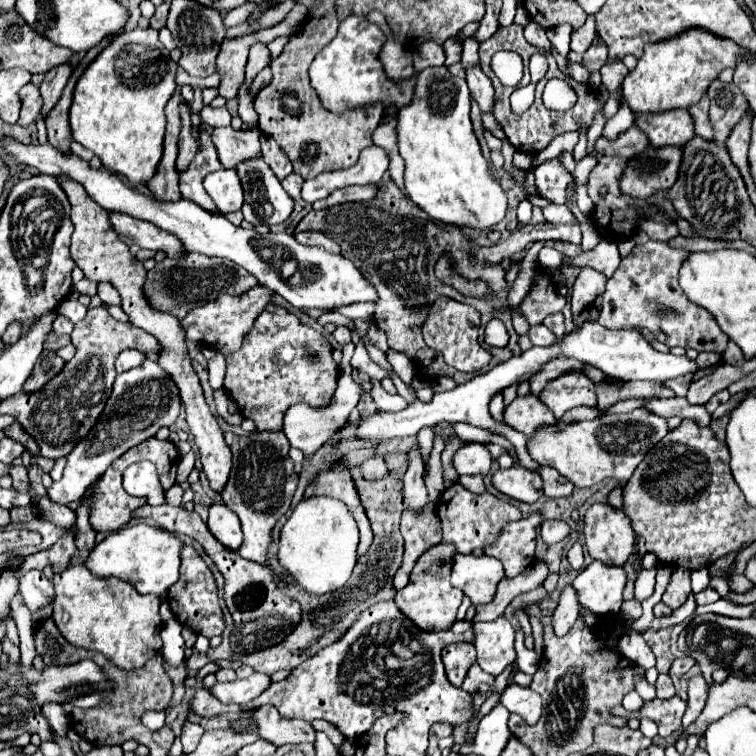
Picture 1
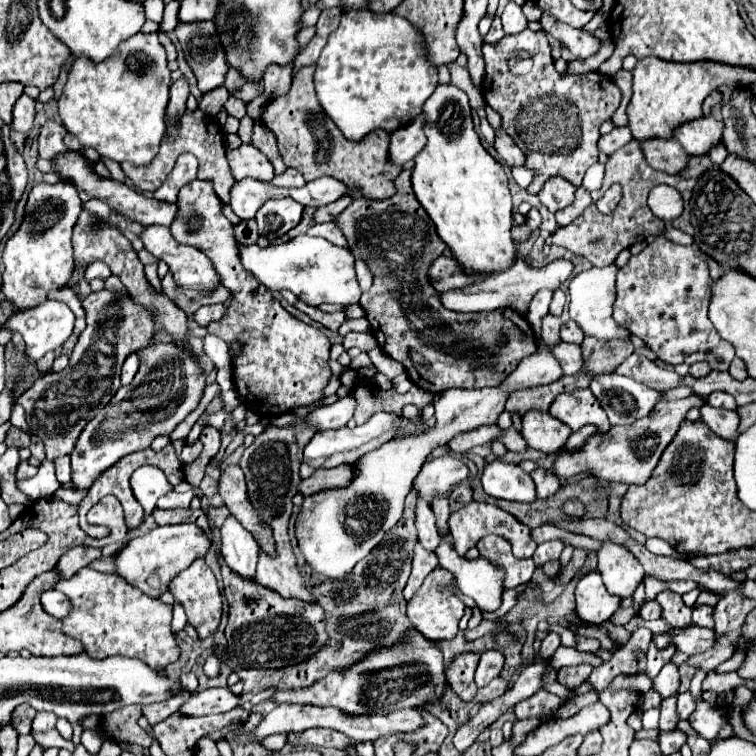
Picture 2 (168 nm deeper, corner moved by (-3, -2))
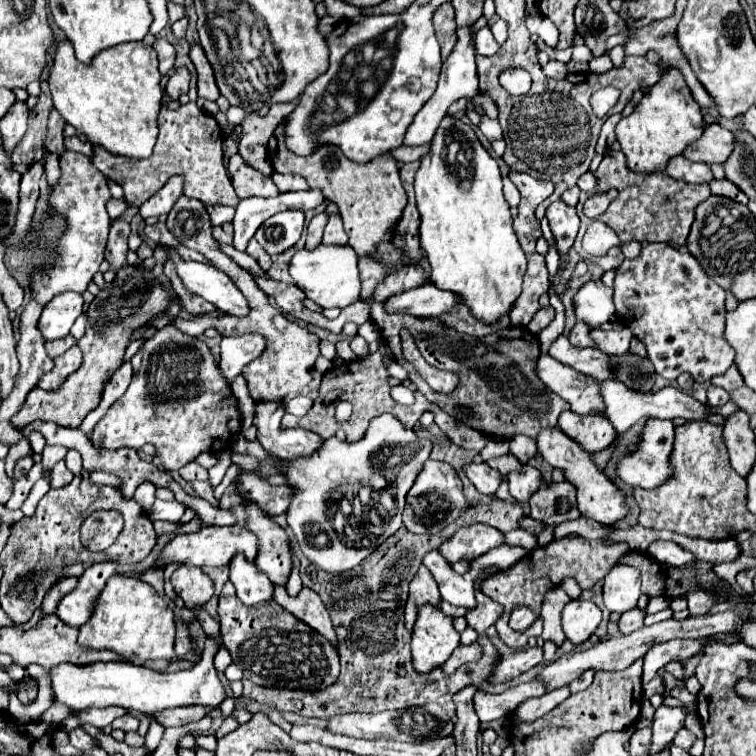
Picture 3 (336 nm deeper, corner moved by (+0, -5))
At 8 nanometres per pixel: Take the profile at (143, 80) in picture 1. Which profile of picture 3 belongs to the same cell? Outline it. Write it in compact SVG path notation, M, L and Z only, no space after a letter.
M62 41L54 53L54 69L48 85L56 111L68 125L84 133L92 145L132 159L146 159L152 155L158 137L156 117L164 97L154 47L142 41L120 43L100 51L92 63L86 65L76 59L72 45Z

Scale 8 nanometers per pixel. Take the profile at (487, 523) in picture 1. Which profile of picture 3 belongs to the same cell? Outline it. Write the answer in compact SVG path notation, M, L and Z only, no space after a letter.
M474 523L460 527L450 541L440 545L440 553L446 557L448 563L456 563L460 559L476 559L498 545L504 545L502 531L486 523Z

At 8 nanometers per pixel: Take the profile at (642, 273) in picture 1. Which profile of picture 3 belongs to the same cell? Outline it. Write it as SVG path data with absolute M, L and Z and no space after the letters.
M648 243L636 259L624 259L614 279L614 307L618 319L646 345L648 359L664 379L676 379L686 371L694 381L704 383L714 375L726 373L734 361L734 349L724 339L724 289L704 273L702 265L686 249L676 249L668 243Z

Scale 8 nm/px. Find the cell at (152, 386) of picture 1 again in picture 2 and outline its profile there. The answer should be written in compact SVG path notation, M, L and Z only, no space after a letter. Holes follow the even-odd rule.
M151 344L139 350L137 354L141 366L133 382L117 390L117 394L109 404L111 410L105 410L91 422L87 422L83 434L79 436L71 452L73 482L77 484L77 490L89 490L93 480L103 470L107 470L107 466L113 466L119 458L149 448L157 436L169 436L177 428L177 424L181 424L201 402L207 380L205 380L205 370L193 350L175 344ZM129 396L139 396L139 398L153 396L153 408L151 406L147 408L143 404L139 406L137 412L129 412L129 408L125 412L125 398Z

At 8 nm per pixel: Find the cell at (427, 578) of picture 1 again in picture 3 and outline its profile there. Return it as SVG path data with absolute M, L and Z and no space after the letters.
M422 605L412 629L412 663L426 673L442 665L460 645L460 633L454 629L454 619L442 613L436 605Z

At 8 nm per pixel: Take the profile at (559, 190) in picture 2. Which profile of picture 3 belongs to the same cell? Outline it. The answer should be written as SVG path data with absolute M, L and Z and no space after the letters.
M562 199L554 201L548 209L546 209L546 217L550 221L550 229L556 237L558 243L558 251L560 257L566 257L566 251L572 247L578 227L580 227L580 219L576 215L576 209L566 205Z

